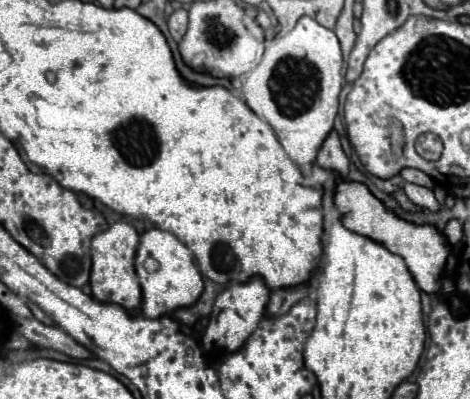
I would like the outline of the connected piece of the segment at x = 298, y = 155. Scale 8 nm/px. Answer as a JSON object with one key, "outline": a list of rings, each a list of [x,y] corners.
{"outline":[[[302,16],[286,36],[274,40],[266,48],[262,62],[244,80],[242,94],[248,108],[272,126],[286,154],[306,178],[312,174],[322,142],[334,128],[342,84],[338,36],[310,16]]]}

